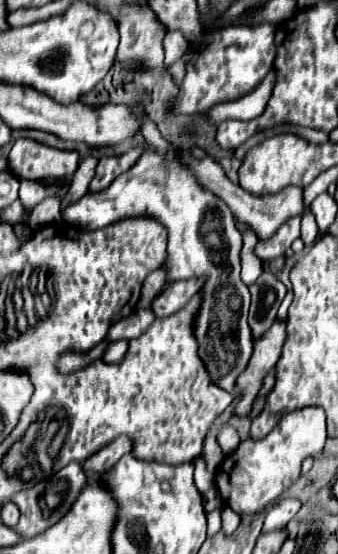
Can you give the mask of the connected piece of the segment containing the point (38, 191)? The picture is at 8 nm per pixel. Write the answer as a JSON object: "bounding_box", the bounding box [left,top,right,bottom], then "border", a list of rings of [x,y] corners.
{"bounding_box":[19,180,57,212],"border":[[[21,180],[21,190],[19,190],[19,198],[21,204],[25,208],[25,212],[31,212],[43,198],[47,198],[49,194],[57,194],[57,188],[49,188],[49,186],[41,186],[35,180]]]}

